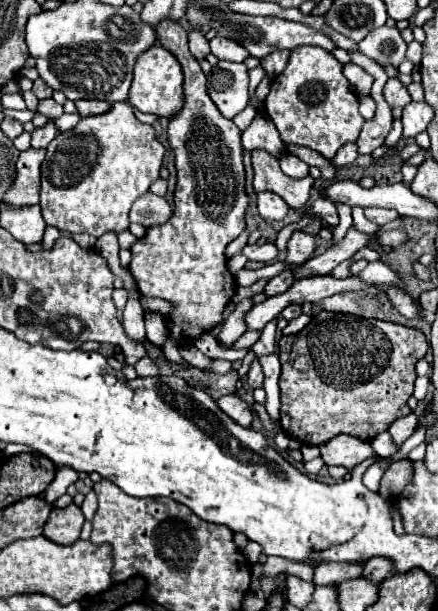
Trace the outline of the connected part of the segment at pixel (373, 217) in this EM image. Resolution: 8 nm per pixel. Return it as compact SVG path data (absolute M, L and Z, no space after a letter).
M368 207L364 209L364 214L369 221L377 223L377 225L385 225L385 223L391 223L395 221L399 215L393 213L393 209L386 209L380 207Z

